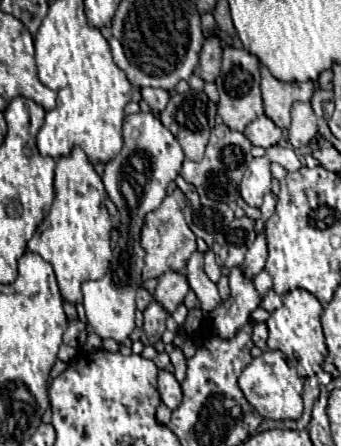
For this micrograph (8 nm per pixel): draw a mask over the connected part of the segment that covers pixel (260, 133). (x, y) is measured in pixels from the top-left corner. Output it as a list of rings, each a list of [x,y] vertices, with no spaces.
[[[262,115],[262,117],[258,117],[258,119],[254,119],[252,123],[246,125],[244,135],[248,137],[248,141],[252,145],[268,149],[268,147],[278,143],[282,131],[280,131],[280,127],[274,125],[274,121],[270,121],[266,115]]]

